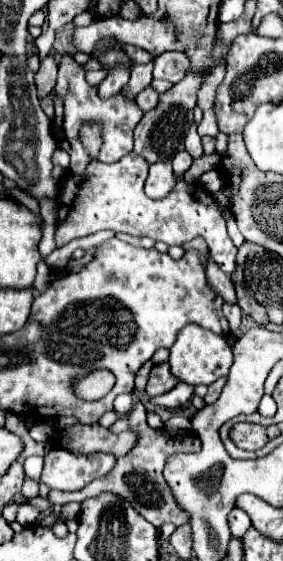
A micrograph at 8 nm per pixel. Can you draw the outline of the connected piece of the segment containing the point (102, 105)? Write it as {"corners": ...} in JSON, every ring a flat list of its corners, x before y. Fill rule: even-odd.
{"corners":[[62,53,60,59,60,71,58,71,58,83,56,83,56,95,54,95,54,121,52,121,52,133,58,143,68,155,70,155,70,171,82,173,90,161,88,153,84,151,80,139,78,139,78,127,82,121,102,121,104,123,104,163,114,163,128,155,132,151,132,133,138,121,144,117,144,111,138,107,136,99,128,99,122,91,114,97,102,99,98,95,98,87,90,85,84,79,84,67,74,61,70,53]]}

